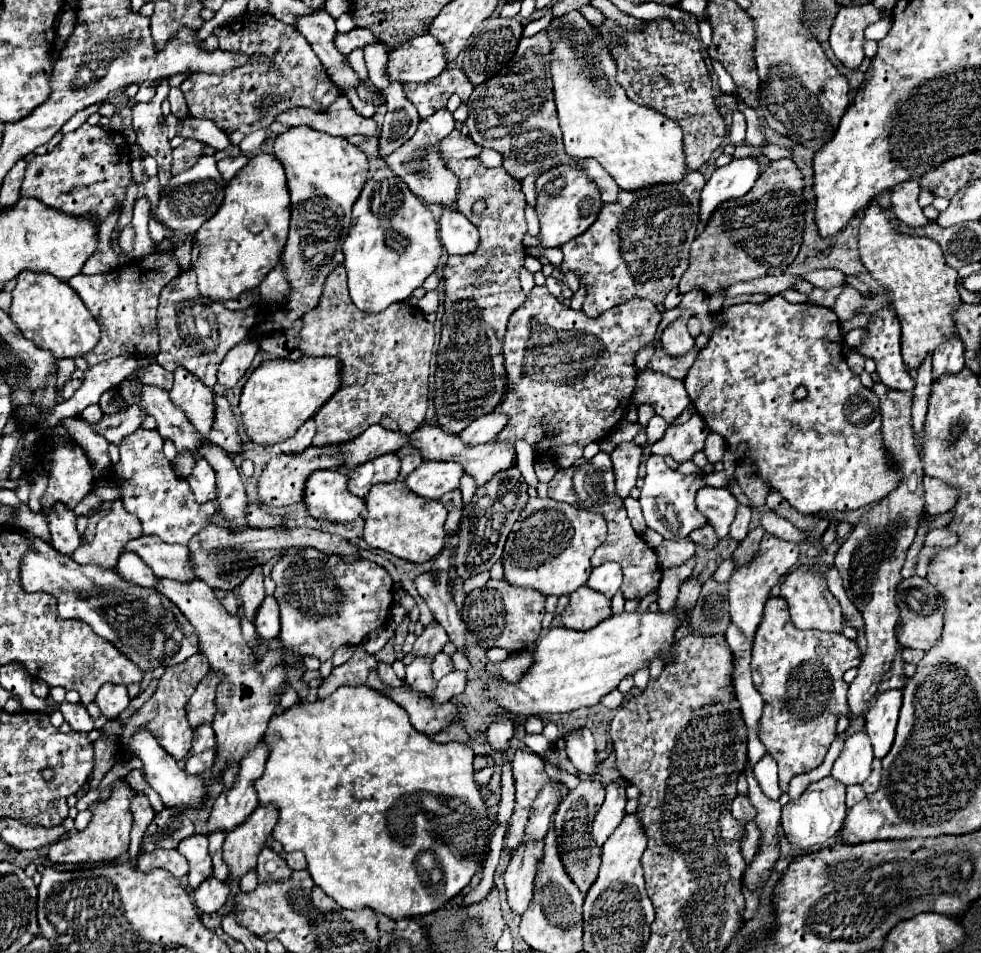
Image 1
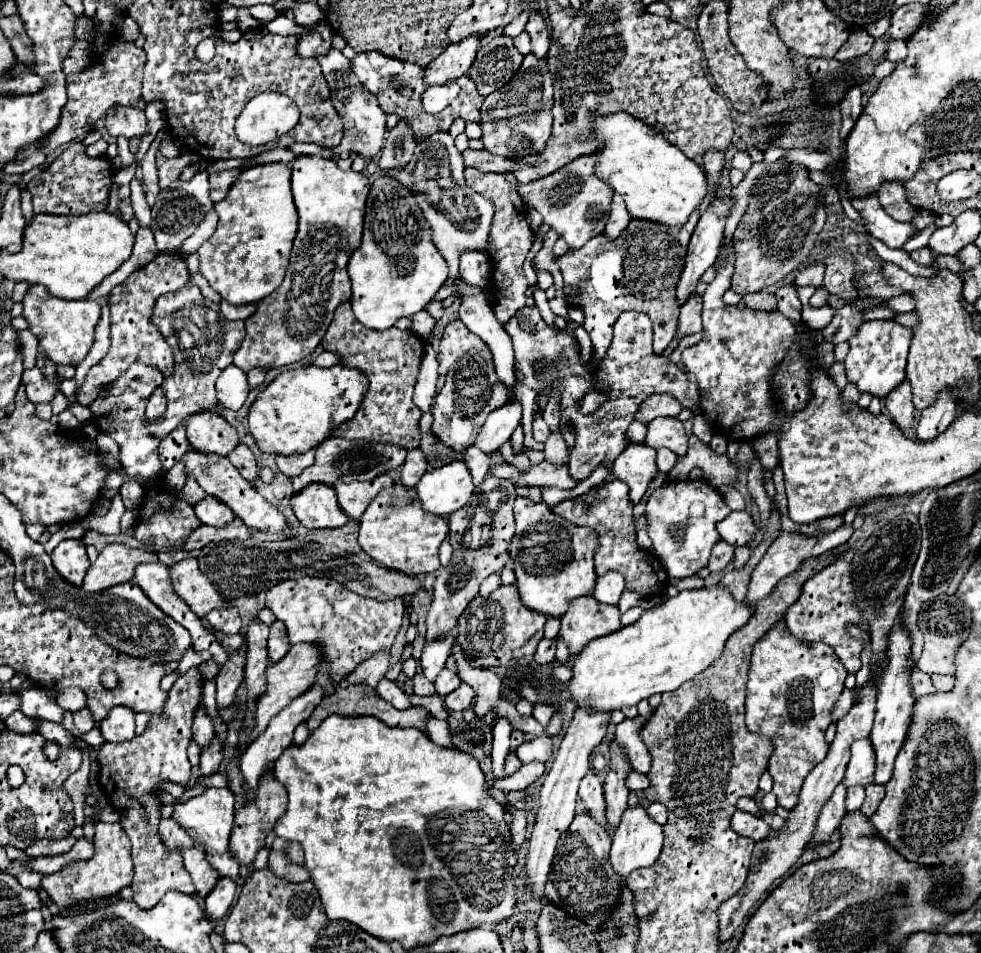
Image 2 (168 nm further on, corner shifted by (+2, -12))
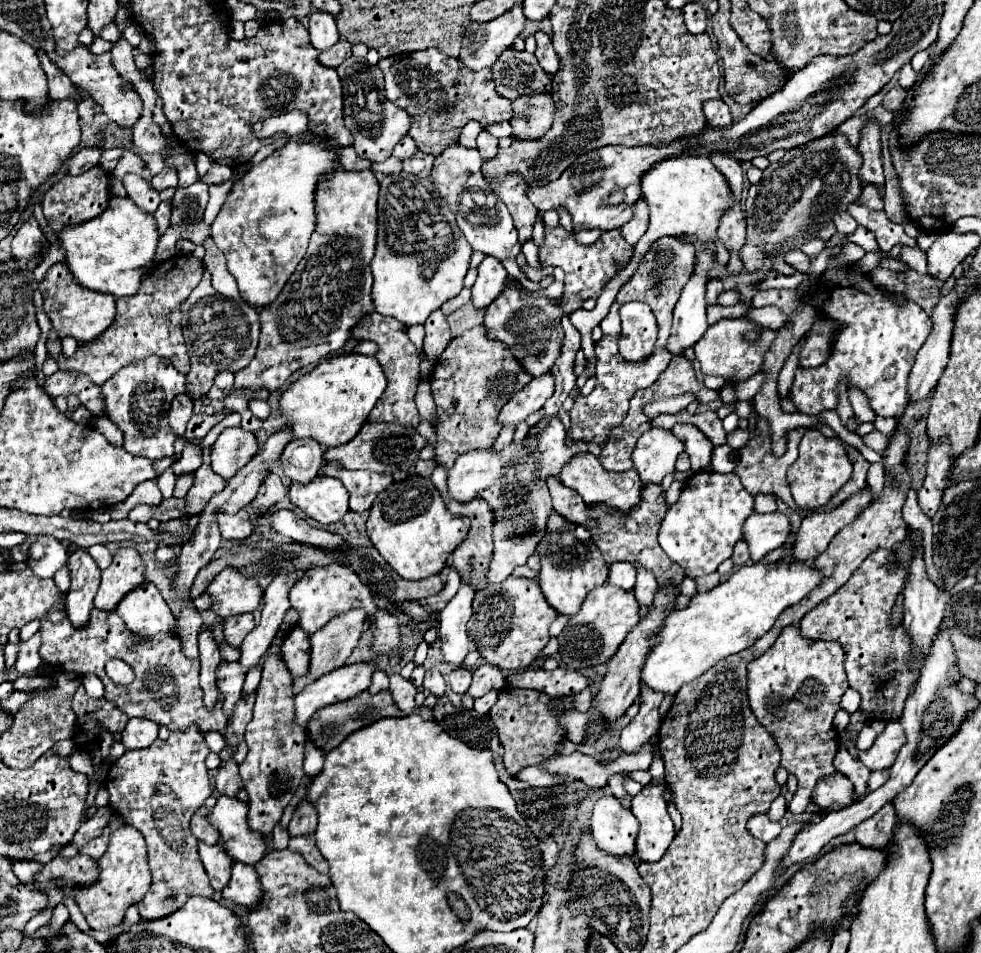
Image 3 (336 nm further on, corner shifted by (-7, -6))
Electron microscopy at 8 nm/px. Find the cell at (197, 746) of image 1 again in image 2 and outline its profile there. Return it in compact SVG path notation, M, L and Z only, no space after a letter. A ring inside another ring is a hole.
M202 702L198 704L198 710L196 710L196 714L194 714L192 732L194 732L194 742L196 742L200 748L204 748L206 744L210 744L210 740L214 738L214 722L212 722L212 718L204 712Z

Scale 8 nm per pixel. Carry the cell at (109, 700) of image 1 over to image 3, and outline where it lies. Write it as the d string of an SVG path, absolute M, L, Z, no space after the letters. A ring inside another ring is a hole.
M131 718L125 726L125 730L121 732L121 742L125 744L127 750L147 748L157 738L157 730L159 730L159 726L153 720Z

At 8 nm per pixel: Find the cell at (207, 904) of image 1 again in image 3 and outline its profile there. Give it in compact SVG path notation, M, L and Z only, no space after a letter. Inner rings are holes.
M235 862L231 880L221 890L221 898L233 904L255 906L261 900L261 884L255 868Z

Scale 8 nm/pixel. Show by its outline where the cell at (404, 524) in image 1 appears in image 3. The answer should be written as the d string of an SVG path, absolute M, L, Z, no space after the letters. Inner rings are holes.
M431 480L395 482L387 486L375 498L367 520L369 540L405 580L423 580L439 574L447 566L449 554L465 540L467 530L469 518L451 514Z

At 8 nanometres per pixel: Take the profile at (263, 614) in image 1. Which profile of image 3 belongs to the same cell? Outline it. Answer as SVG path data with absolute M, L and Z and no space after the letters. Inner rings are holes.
M299 626L291 628L281 644L281 656L293 676L303 676L303 670L307 670L309 650L309 636Z

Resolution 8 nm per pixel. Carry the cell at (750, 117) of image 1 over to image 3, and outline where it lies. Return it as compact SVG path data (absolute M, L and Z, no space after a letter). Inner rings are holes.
M863 182L859 204L867 206L867 208L873 208L873 210L881 210L881 206L883 206L883 196L881 194L883 192L879 192L879 186L869 184L869 182Z

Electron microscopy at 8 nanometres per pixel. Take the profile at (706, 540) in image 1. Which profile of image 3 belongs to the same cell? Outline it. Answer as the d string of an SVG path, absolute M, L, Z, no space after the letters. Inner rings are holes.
M739 540L739 542L735 544L731 560L733 560L735 568L739 568L739 566L743 566L743 564L747 564L747 562L749 562L749 550L747 550L747 544L745 544L743 540Z

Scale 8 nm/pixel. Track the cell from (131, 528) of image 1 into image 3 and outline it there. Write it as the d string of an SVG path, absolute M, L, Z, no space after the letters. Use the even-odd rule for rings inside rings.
M119 548L107 570L101 572L101 586L95 596L99 610L113 610L115 604L145 582L145 562L135 548Z

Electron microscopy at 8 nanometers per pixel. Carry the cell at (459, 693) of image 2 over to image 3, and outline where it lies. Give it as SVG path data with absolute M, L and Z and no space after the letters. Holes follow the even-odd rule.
M483 664L473 670L473 682L467 690L467 696L471 696L475 700L475 698L481 698L483 694L487 694L491 688L503 688L503 686L505 686L503 672L491 664Z

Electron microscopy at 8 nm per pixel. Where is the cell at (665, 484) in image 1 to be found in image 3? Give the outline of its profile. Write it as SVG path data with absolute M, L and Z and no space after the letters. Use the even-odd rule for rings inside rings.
M711 470L697 472L685 482L679 500L667 510L659 528L659 544L689 578L711 574L723 560L731 558L731 548L743 536L741 524L751 512L753 496L741 486L739 476Z

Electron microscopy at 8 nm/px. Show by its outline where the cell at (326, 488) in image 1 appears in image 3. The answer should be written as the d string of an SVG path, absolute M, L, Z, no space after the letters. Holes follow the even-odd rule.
M317 476L309 484L291 484L289 498L319 524L335 524L349 512L349 492L339 480Z

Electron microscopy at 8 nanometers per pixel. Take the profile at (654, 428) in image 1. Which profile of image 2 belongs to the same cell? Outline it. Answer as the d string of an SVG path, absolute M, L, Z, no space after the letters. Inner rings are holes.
M660 448L658 450L658 458L656 458L656 462L658 462L658 470L660 472L670 472L670 468L674 466L674 462L678 460L678 456L672 452L672 450L666 450L666 448Z

